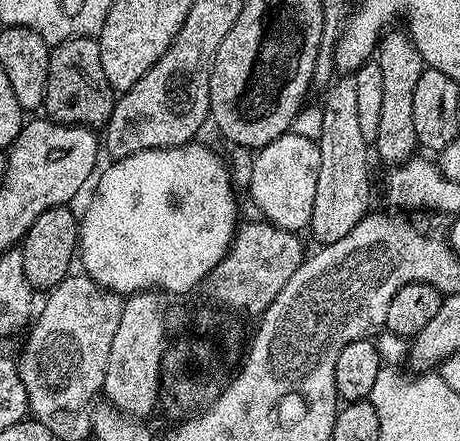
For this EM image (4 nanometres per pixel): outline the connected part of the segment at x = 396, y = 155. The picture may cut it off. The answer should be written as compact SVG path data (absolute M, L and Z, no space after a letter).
M385 30L378 44L378 62L382 69L382 118L378 121L378 133L374 144L374 155L387 165L403 165L417 154L418 144L414 133L414 88L418 85L418 77L424 72L425 61L412 44L412 39L403 30Z

